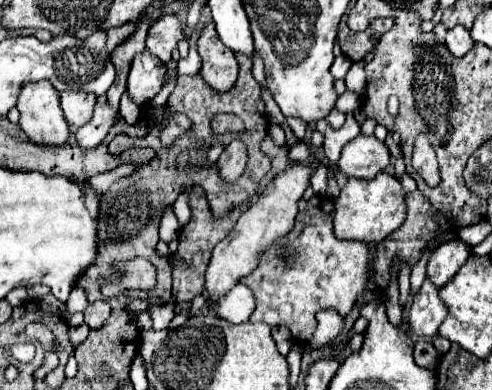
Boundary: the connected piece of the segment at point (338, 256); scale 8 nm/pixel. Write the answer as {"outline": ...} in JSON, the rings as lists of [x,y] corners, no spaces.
{"outline":[[[314,196],[312,200],[300,200],[300,210],[296,216],[296,226],[292,232],[274,242],[264,254],[258,268],[242,278],[242,282],[254,292],[256,310],[250,316],[250,322],[266,322],[268,326],[286,326],[292,332],[294,342],[302,344],[308,342],[316,328],[318,320],[316,314],[320,310],[336,310],[340,316],[348,316],[352,306],[356,304],[358,296],[364,294],[366,284],[370,280],[370,248],[366,242],[342,242],[336,240],[332,232],[332,218],[334,218],[334,202],[326,196]]]}

